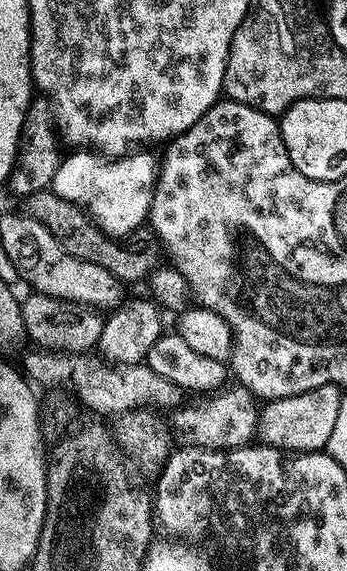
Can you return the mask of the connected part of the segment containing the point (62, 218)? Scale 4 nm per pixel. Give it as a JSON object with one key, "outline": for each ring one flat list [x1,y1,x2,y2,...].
{"outline":[[53,191,34,193,27,196,24,203,26,203,25,212,36,218,44,227,48,227,51,235,62,244,65,253,76,259,94,263,96,267,104,267,104,271,108,271,120,283,138,281,141,277,149,278,155,268,156,263,144,250,129,249,128,246,122,245,126,243,103,231,86,210,79,205,73,205,68,199,60,199,60,195,56,195]]}

